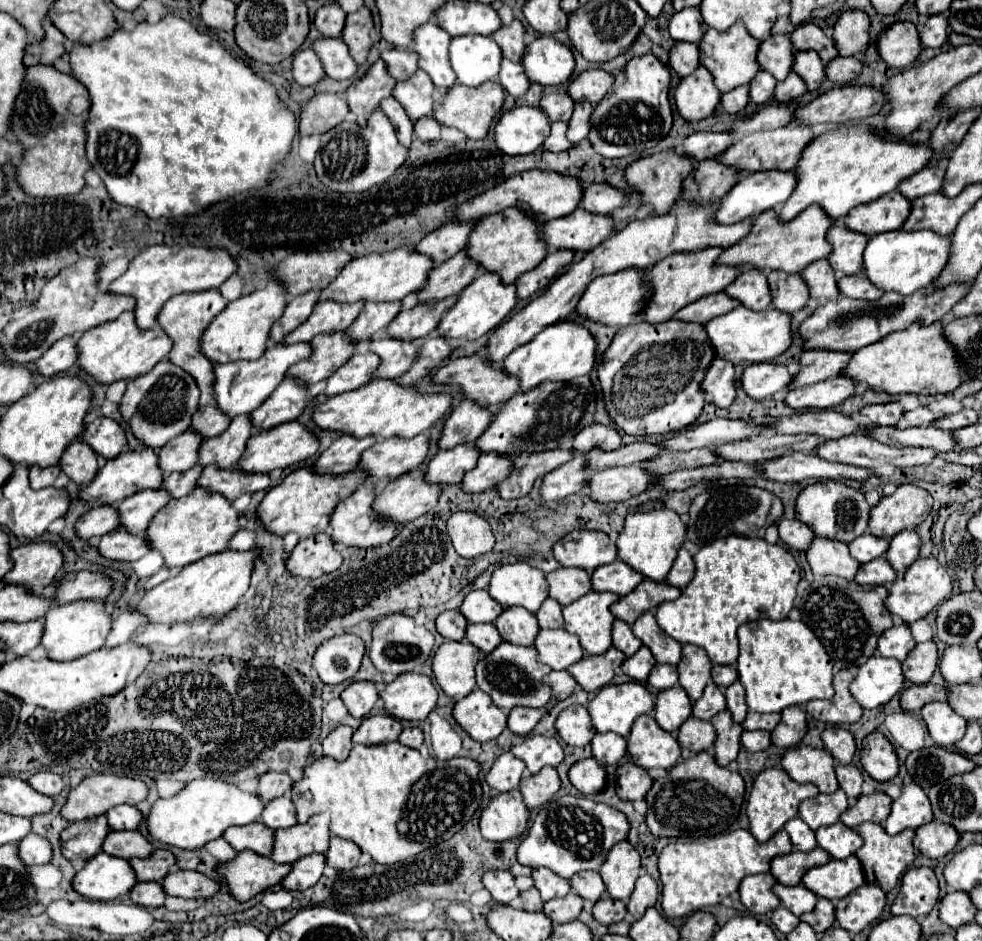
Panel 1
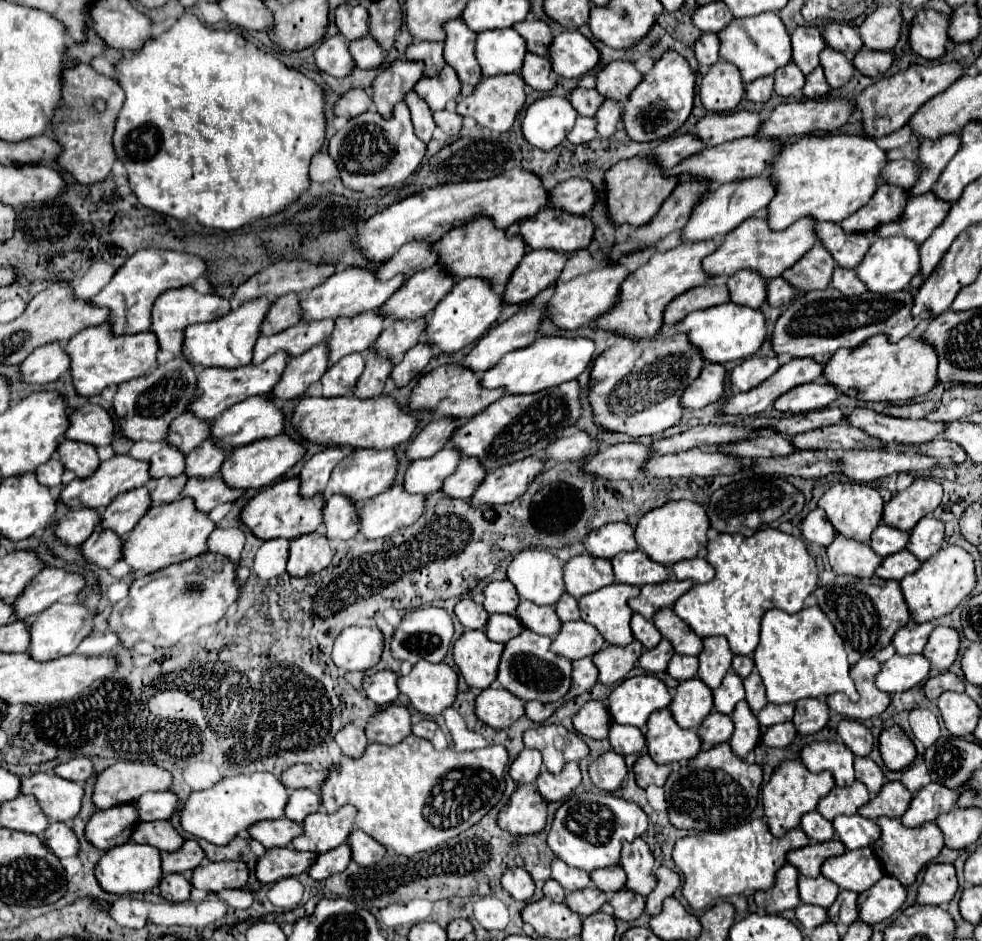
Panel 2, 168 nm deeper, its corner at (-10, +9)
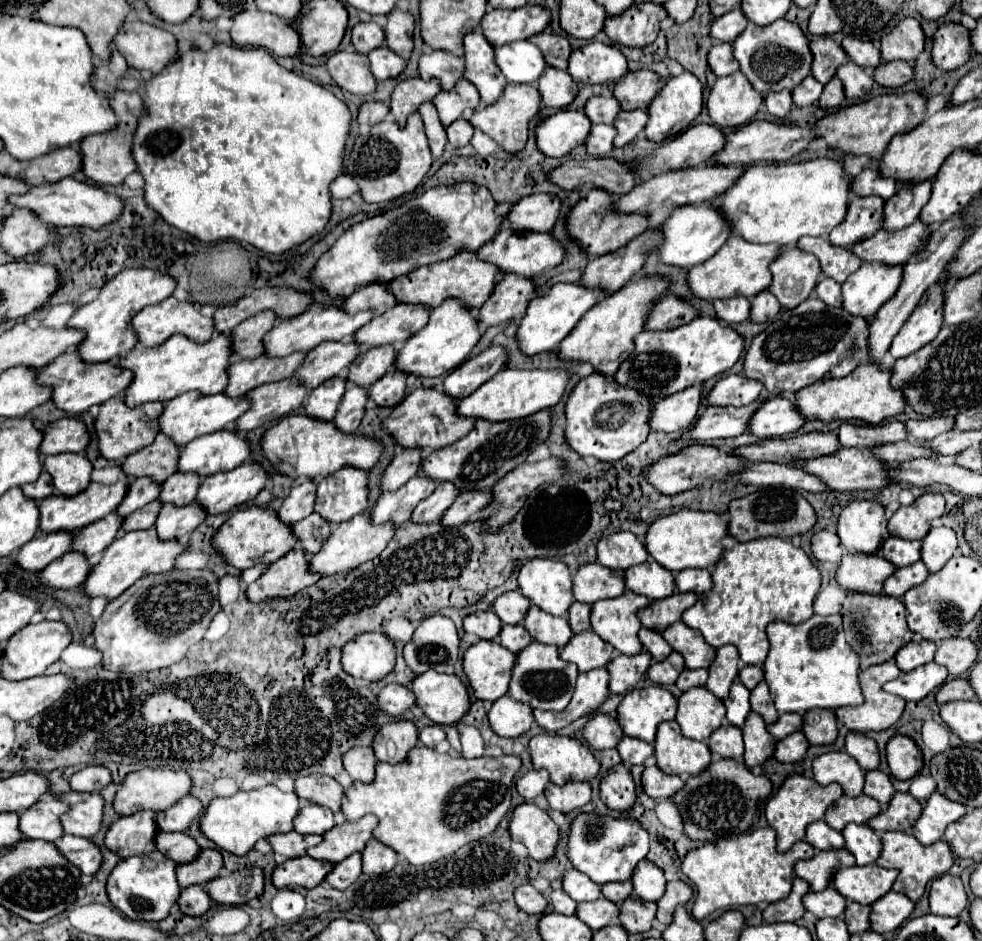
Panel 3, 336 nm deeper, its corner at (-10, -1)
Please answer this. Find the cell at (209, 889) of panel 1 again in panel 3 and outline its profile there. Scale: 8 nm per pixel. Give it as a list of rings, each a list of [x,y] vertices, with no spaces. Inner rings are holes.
[[[246,868],[232,872],[230,876],[220,876],[208,884],[208,894],[216,904],[238,906],[264,892],[264,872],[262,868]]]

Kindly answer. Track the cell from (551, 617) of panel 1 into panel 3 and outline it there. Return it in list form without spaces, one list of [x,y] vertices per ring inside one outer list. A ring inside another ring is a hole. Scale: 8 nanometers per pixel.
[[[574,602],[570,606],[568,622],[570,622],[570,628],[572,628],[574,634],[590,630],[590,610],[592,610],[592,606],[590,604],[582,604],[582,602]]]

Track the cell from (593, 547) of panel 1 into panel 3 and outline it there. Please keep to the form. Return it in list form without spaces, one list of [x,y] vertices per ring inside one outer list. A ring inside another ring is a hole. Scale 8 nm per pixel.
[[[616,532],[598,542],[598,562],[606,568],[626,570],[648,558],[644,542],[632,532]]]

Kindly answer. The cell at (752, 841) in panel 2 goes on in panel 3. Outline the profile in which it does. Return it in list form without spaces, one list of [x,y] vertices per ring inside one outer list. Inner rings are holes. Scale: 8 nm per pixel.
[[[770,826],[760,828],[752,834],[742,834],[730,840],[706,842],[700,848],[694,848],[686,854],[682,862],[682,872],[696,886],[696,900],[692,914],[702,920],[710,916],[714,910],[734,908],[742,904],[772,904],[786,898],[792,890],[794,880],[794,864],[804,858],[812,858],[814,848],[802,840],[794,844],[788,852],[780,854],[774,848],[774,830]]]

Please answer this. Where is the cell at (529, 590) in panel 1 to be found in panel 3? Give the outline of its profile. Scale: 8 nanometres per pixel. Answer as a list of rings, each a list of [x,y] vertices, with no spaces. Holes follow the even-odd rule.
[[[534,558],[518,574],[522,594],[552,616],[566,616],[574,602],[572,574],[560,560]]]

